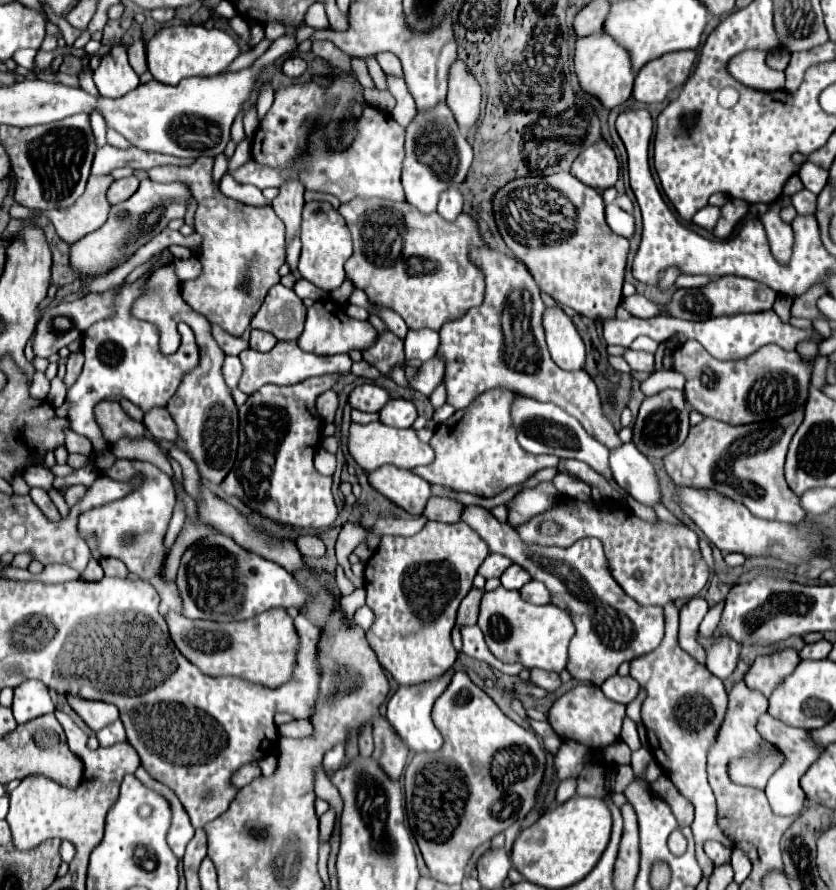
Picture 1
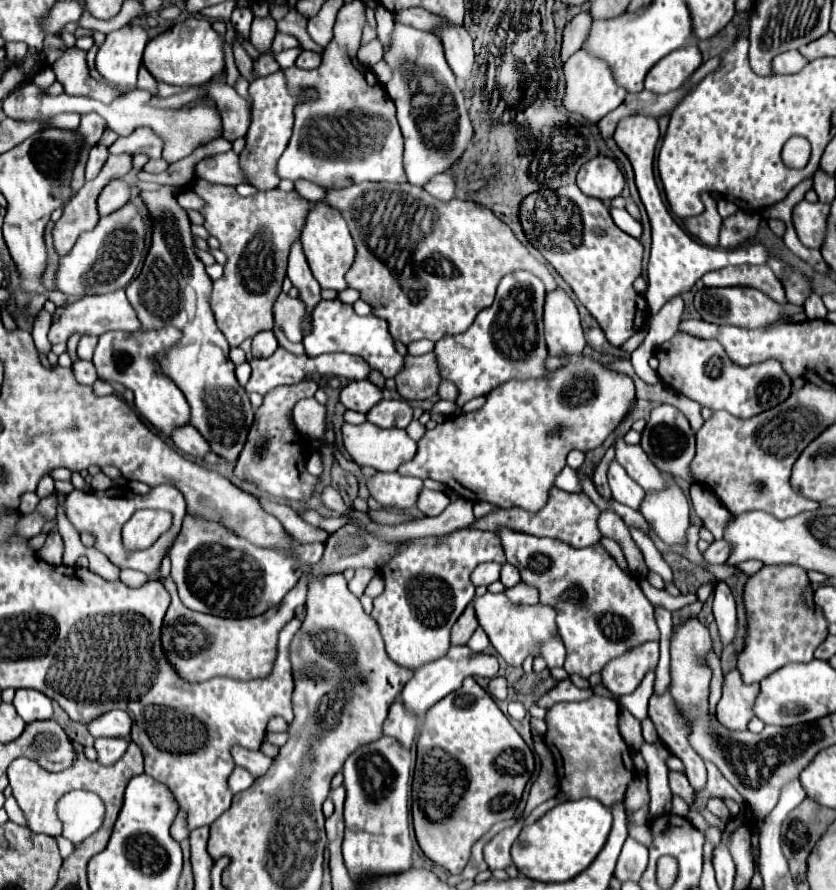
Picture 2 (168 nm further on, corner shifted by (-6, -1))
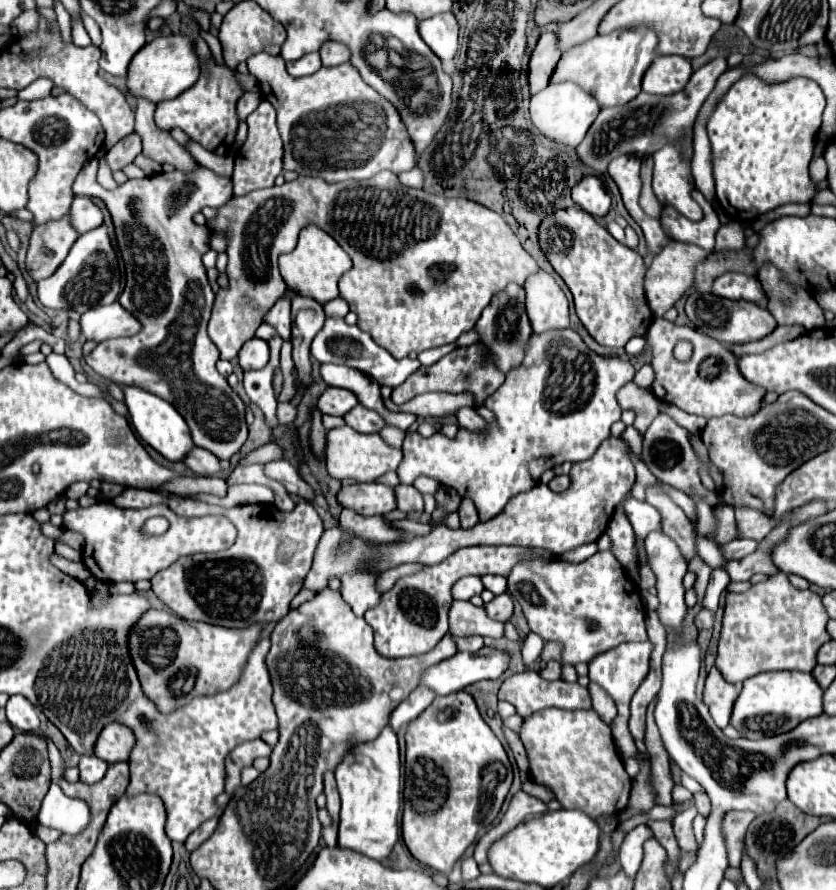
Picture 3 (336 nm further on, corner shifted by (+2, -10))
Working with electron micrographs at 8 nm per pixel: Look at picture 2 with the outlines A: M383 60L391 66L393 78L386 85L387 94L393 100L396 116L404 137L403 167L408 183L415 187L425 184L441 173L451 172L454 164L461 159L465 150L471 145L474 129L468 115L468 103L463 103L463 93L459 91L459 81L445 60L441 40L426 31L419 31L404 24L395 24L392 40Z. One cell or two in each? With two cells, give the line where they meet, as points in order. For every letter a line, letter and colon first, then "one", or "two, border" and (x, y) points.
A: one

